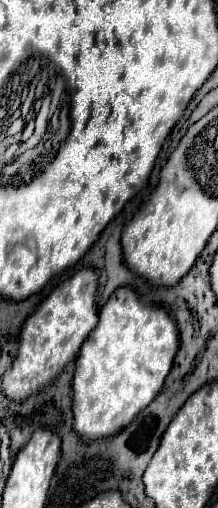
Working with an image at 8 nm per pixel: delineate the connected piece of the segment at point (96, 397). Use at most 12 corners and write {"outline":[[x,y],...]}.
{"outline":[[117,289],[81,345],[73,429],[125,429],[161,391],[179,333]]}

